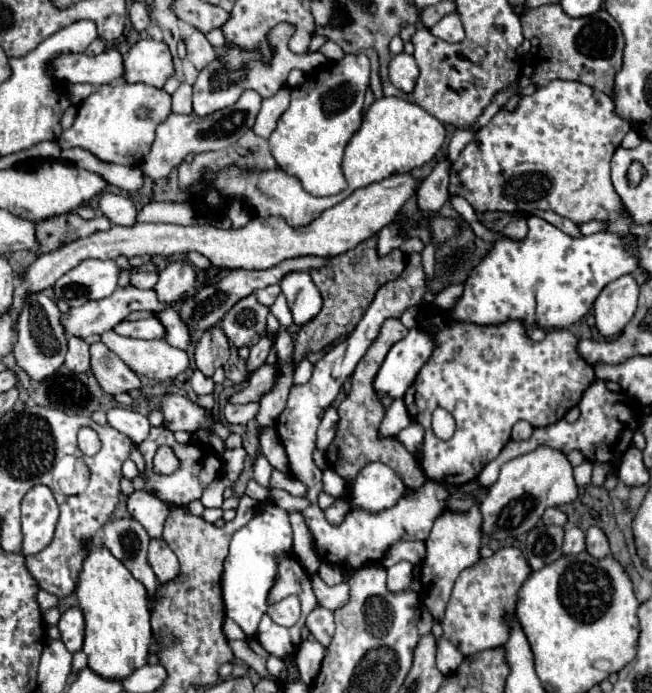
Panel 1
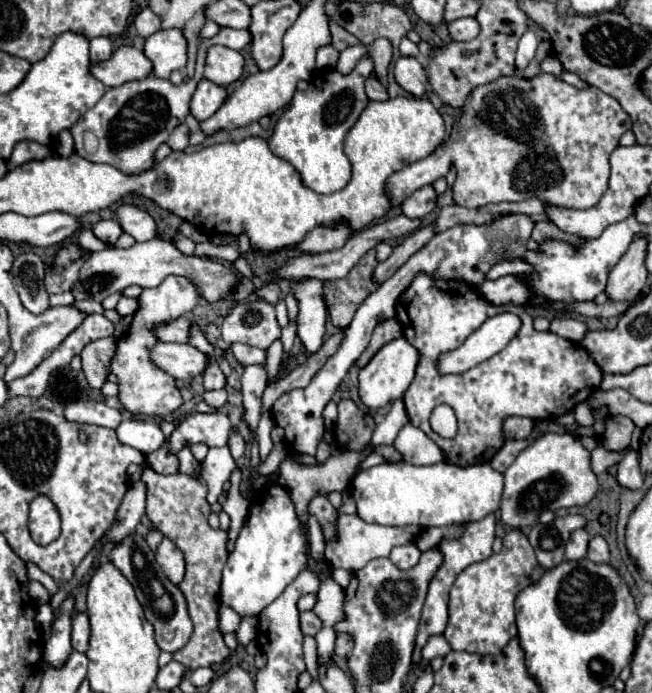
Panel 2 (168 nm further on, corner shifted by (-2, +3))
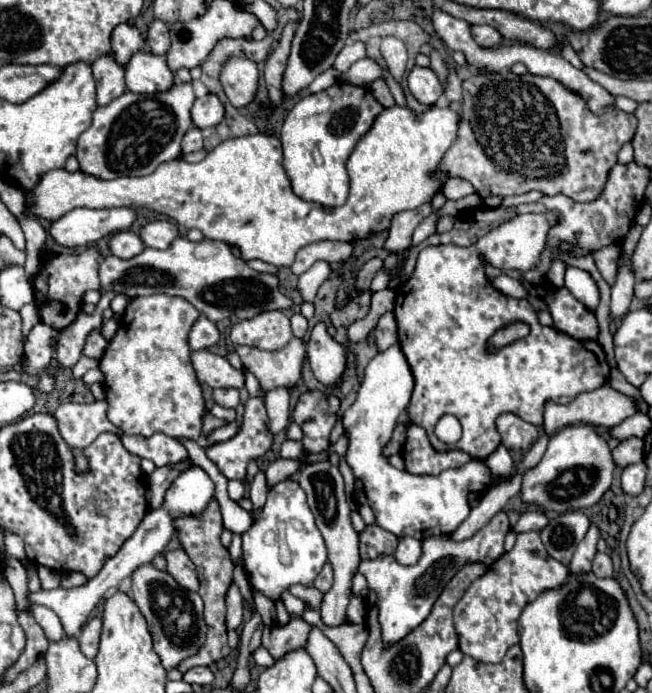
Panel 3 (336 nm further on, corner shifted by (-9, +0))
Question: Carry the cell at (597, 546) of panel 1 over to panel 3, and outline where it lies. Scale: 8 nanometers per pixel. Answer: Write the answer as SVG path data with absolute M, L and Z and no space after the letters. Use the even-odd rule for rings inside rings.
M597 552L595 560L593 560L593 574L597 578L611 578L613 576L613 562L607 554Z

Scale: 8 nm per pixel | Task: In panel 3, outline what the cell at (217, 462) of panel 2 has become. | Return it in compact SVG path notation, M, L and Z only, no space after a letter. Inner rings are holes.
M249 398L249 402L245 404L245 414L243 414L243 426L239 430L237 436L233 436L231 440L225 442L217 442L205 448L205 454L217 464L217 468L223 472L225 478L229 480L243 480L245 478L245 470L247 464L251 460L261 458L273 444L273 434L269 432L269 418L265 412L265 402L263 398Z

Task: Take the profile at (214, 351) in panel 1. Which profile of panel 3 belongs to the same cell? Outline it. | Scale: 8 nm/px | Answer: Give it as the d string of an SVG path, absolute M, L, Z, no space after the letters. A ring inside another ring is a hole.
M215 390L213 400L223 408L237 408L239 406L239 392L237 390Z

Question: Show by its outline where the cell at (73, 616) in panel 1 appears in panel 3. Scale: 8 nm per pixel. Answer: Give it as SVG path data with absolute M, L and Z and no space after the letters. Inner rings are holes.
M91 618L81 634L79 634L79 648L87 658L95 658L97 656L97 648L99 648L99 638L101 638L101 618Z

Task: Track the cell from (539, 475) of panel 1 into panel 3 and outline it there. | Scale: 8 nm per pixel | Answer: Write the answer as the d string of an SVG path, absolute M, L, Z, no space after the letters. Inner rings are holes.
M573 424L555 432L549 438L547 452L541 462L527 470L521 484L521 496L525 502L537 504L545 510L567 512L593 506L609 490L613 482L615 460L607 440L603 440L595 426L591 424Z

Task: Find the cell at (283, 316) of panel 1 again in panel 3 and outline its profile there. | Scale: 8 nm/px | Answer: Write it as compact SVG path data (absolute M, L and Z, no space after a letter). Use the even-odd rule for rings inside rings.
M295 314L295 316L291 316L291 328L293 328L293 334L297 338L303 338L307 334L307 330L309 330L309 322L301 314Z

